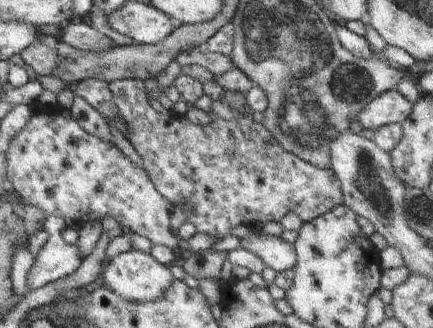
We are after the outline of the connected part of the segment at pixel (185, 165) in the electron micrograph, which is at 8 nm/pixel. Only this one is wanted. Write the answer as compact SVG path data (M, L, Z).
M129 78L129 79L120 79L115 80L114 82L108 82L109 89L112 91L114 104L117 104L117 113L121 115L121 119L125 119L125 131L127 135L125 138L131 143L135 151L141 157L142 162L144 161L146 167L146 173L149 177L149 180L153 183L153 186L156 188L156 191L161 193L161 196L167 203L170 203L171 210L176 206L186 206L187 209L192 209L192 212L187 218L187 222L197 229L197 233L206 233L208 235L214 236L217 239L223 239L225 237L231 237L231 229L233 225L265 225L273 221L281 222L281 220L287 215L288 212L294 213L301 219L303 222L313 222L313 219L328 213L331 209L334 209L336 206L342 205L342 190L340 187L339 179L334 175L331 169L321 169L321 167L315 167L311 163L306 163L303 159L299 159L295 155L291 155L287 151L283 150L283 147L277 143L277 139L272 137L272 134L269 132L269 129L257 123L253 120L253 111L249 109L246 104L246 99L244 94L240 92L230 92L229 90L224 90L227 103L238 112L238 118L236 120L225 121L225 119L215 119L209 125L195 125L188 118L174 112L159 113L149 104L148 95L146 89L143 88L143 80L139 78Z

